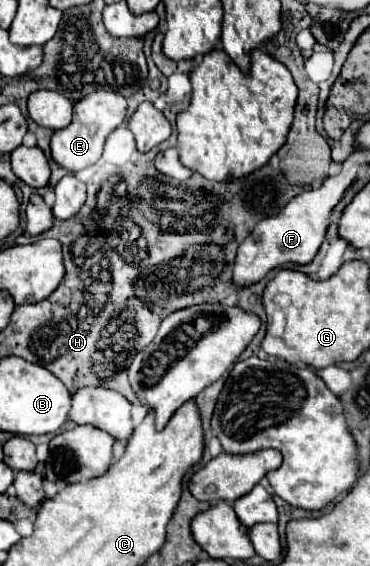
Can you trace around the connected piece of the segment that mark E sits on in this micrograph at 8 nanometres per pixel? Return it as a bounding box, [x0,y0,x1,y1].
[51,91,127,171]

